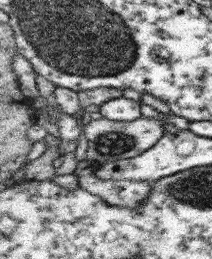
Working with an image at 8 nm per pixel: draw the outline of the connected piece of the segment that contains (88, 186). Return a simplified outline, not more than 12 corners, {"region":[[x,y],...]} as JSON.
{"region":[[82,160],[74,174],[108,204],[138,208],[152,182],[102,180]]}

